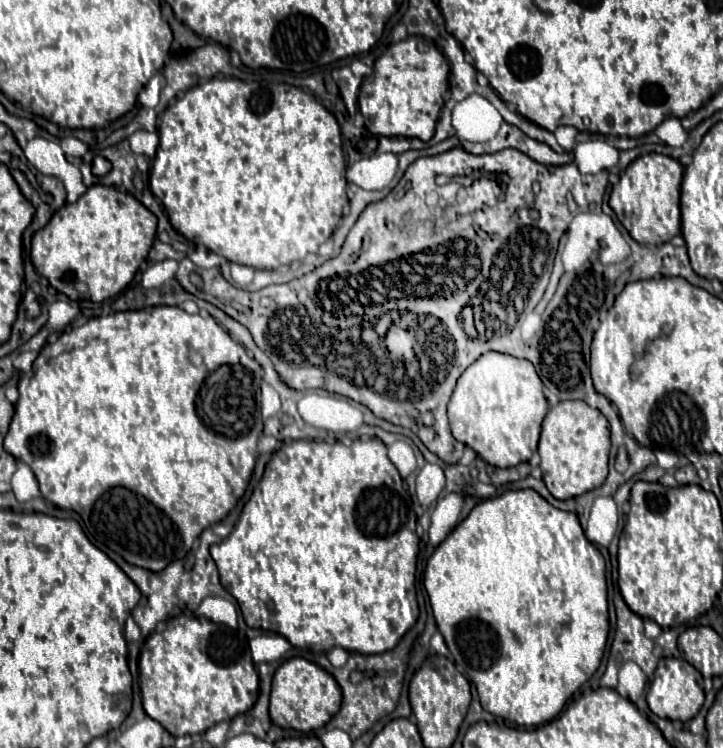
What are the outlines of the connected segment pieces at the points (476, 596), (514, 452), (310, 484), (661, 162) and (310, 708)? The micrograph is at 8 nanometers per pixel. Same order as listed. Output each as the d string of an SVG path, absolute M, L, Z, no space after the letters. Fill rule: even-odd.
M510 490L502 496L484 500L476 504L470 514L452 530L452 534L434 550L434 554L428 558L426 572L424 572L424 588L430 598L430 606L438 624L438 630L442 632L446 646L456 662L456 668L460 668L462 674L466 674L480 696L482 708L492 712L494 716L500 716L504 720L516 722L520 726L540 726L556 718L566 700L598 670L606 638L608 638L608 600L606 600L606 566L602 554L586 540L582 526L578 522L578 516L572 512L564 512L548 504L538 492L534 490Z
M486 352L468 366L448 404L452 436L498 468L512 468L532 458L546 412L548 402L532 362L500 352Z
M294 440L290 444L284 444L272 460L266 464L264 476L260 478L258 486L254 488L250 500L244 504L242 514L228 538L224 538L220 544L210 546L210 554L218 566L220 572L220 584L236 598L240 610L244 612L244 622L250 628L258 628L264 632L274 632L284 636L292 646L304 648L304 650L322 650L330 652L332 648L344 648L348 652L360 652L360 654L380 654L388 648L394 648L398 640L404 636L404 632L416 622L419 608L415 591L415 572L418 558L418 536L416 536L416 518L412 510L410 494L404 490L404 482L396 470L396 466L390 462L386 446L376 440L354 440L350 446L336 442L314 442L314 440Z
M646 154L636 158L620 182L612 186L610 208L616 212L622 226L640 244L664 244L680 234L680 182L684 168L678 160L664 154Z
M290 658L274 674L270 694L270 718L280 728L310 732L330 722L330 718L340 710L340 700L340 688L336 680L328 676L328 672L304 658Z

